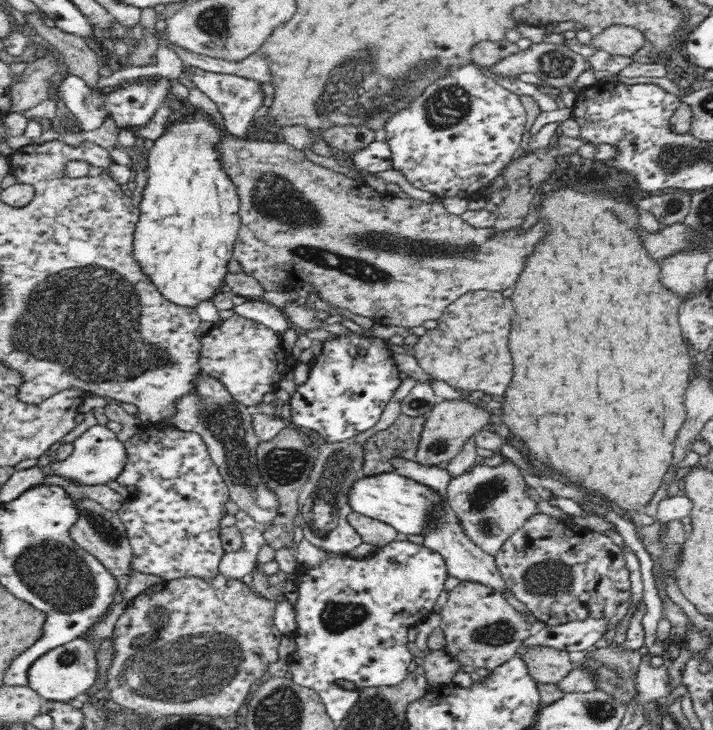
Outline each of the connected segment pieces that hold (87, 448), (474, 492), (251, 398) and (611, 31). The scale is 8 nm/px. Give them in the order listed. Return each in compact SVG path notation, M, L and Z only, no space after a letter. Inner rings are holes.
M95 424L73 441L74 449L69 457L63 461L49 464L49 469L58 476L73 478L77 483L86 485L101 484L107 480L115 480L123 464L126 462L125 448L117 436L105 425Z
M503 458L496 466L474 465L468 472L451 478L447 495L466 535L494 557L516 530L539 514L538 502L528 493L528 486L520 468L510 459Z
M234 314L219 320L199 339L201 369L226 385L241 405L252 407L262 402L265 392L275 392L289 368L289 353L281 347L280 333L255 320Z
M610 25L591 35L590 45L608 54L632 56L643 43L643 33L628 25Z

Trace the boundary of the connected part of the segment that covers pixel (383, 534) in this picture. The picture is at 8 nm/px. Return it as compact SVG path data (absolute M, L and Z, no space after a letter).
M351 512L346 516L347 523L356 531L356 534L372 546L383 547L385 544L396 540L398 532L389 524L366 518L357 512Z

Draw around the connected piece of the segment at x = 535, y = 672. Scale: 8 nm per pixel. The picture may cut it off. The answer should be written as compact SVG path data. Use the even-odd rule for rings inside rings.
M532 647L524 652L529 674L537 684L559 684L576 664L571 653L546 647Z

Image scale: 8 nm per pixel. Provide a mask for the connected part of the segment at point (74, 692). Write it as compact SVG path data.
M85 636L76 638L67 644L52 648L42 653L33 664L30 664L26 677L28 688L31 688L44 700L68 701L81 695L87 688L94 686L97 676L96 644Z

